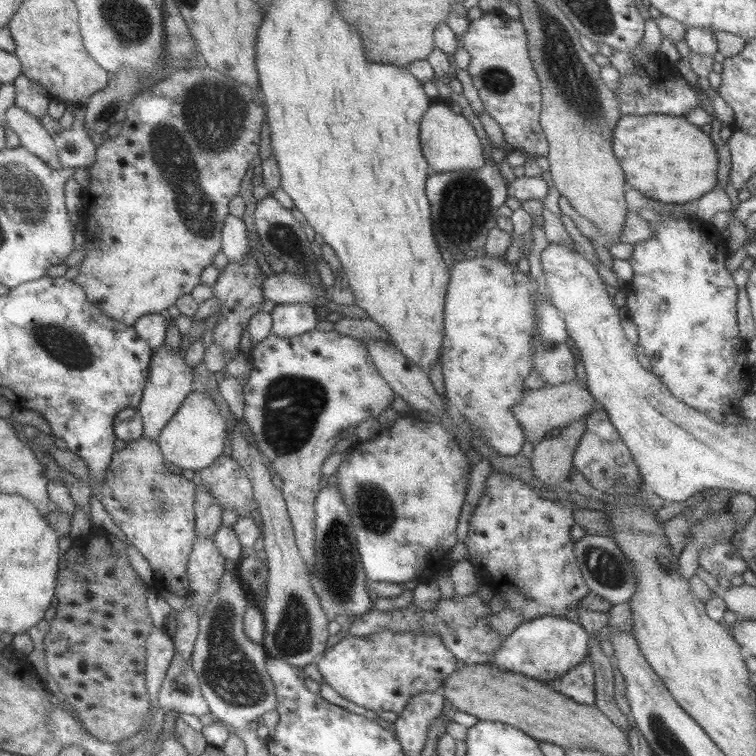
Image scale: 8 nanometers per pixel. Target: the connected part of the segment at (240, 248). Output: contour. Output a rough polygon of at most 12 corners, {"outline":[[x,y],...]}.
{"outline":[[228,214],[220,231],[220,250],[228,262],[248,252],[241,218]]}

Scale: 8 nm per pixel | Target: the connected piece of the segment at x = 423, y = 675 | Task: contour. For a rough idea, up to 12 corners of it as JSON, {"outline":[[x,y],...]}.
{"outline":[[419,631],[345,636],[313,662],[370,711],[401,715],[456,658]]}

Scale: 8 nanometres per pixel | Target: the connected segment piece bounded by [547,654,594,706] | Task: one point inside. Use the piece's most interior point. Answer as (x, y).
(577, 685)

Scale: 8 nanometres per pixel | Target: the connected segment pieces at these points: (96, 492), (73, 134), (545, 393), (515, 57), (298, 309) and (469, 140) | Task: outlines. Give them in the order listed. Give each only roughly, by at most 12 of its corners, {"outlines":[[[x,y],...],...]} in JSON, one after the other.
{"outlines":[[[155,440],[113,452],[90,494],[147,560],[187,594],[195,484]],[[47,113],[40,121],[53,139],[63,168],[94,163],[84,120],[68,129]],[[587,385],[525,387],[509,411],[524,442],[597,407]],[[501,10],[460,39],[483,109],[519,155],[547,156],[523,23]],[[275,304],[271,333],[294,338],[314,330],[315,308]],[[444,102],[418,130],[429,172],[481,169],[473,126]]]}

